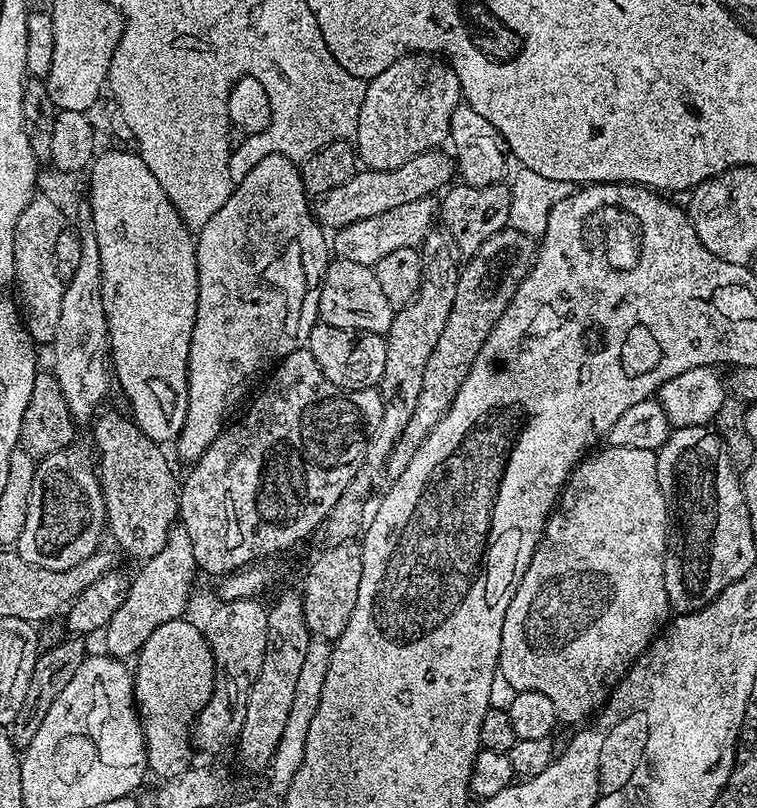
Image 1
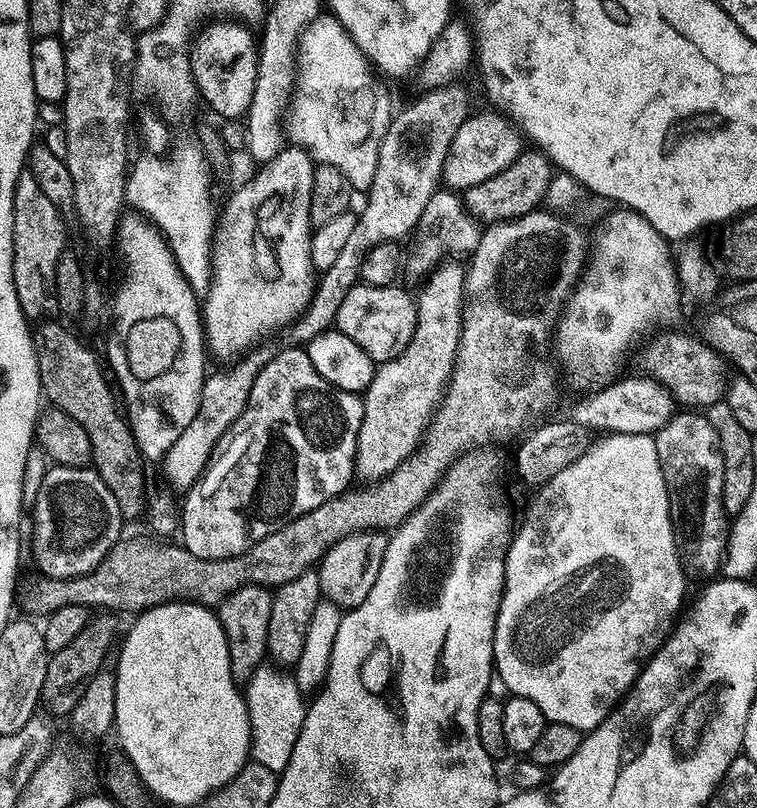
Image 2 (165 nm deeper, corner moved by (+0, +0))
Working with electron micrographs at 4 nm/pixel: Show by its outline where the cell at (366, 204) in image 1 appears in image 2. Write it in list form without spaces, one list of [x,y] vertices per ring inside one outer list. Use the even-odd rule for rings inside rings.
[[[489,113],[469,115],[454,134],[441,175],[441,181],[447,189],[463,192],[470,186],[476,186],[510,166],[520,155],[522,138],[516,126],[501,113]]]

